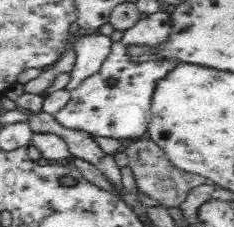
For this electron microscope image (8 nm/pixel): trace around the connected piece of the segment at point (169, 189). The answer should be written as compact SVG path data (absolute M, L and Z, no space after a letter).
M132 139L125 145L123 152L127 154L128 166L131 168L135 178L135 187L149 202L166 208L176 208L190 189L208 183L206 177L185 173L185 171L175 167L167 159L165 152L155 144L153 139Z

